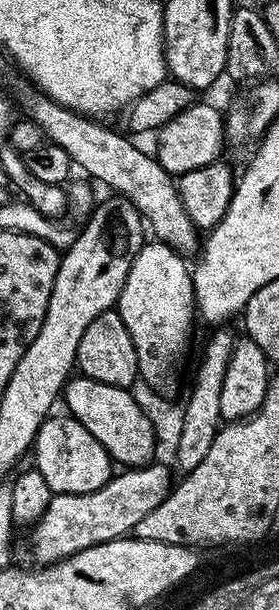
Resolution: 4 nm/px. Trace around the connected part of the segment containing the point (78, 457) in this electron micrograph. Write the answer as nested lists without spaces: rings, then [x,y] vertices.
[[[66,412],[52,413],[40,424],[35,433],[34,450],[34,469],[41,472],[52,495],[95,492],[113,477],[113,463],[105,448],[101,448],[94,436]]]

